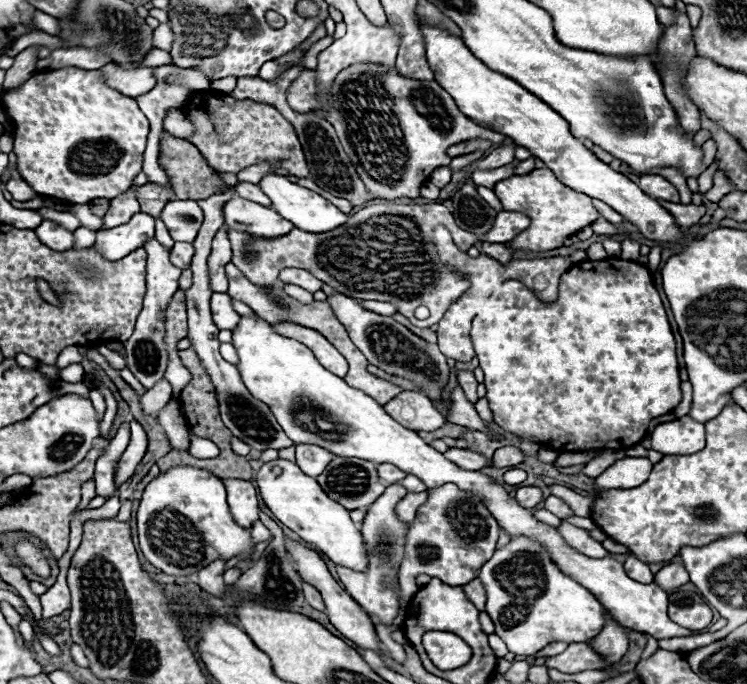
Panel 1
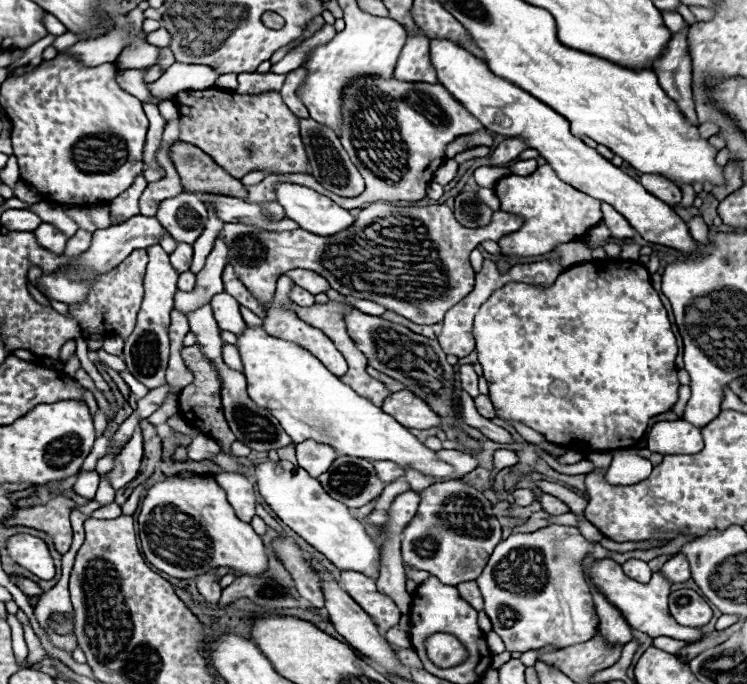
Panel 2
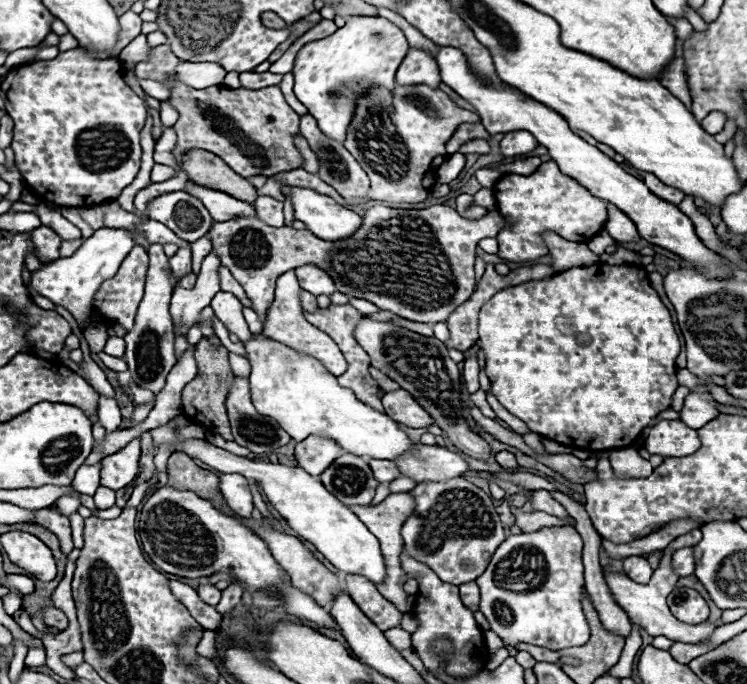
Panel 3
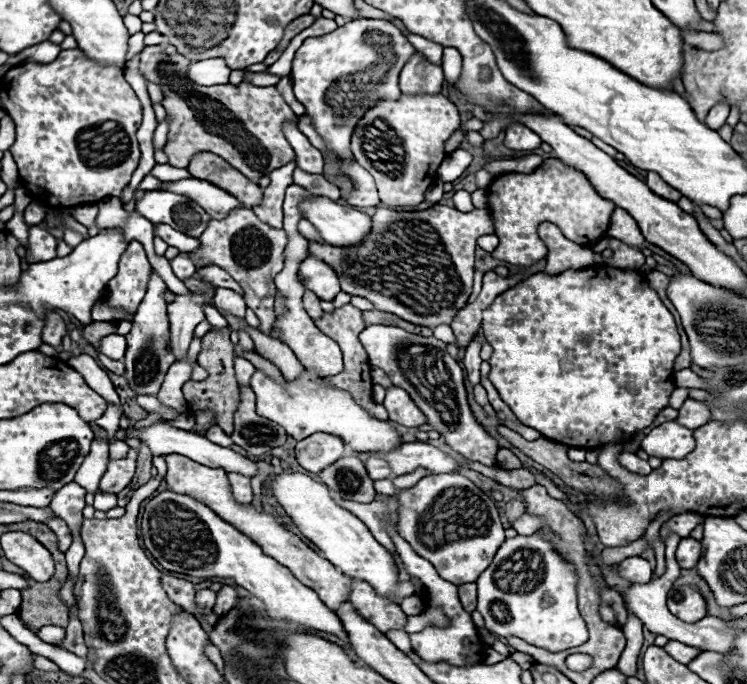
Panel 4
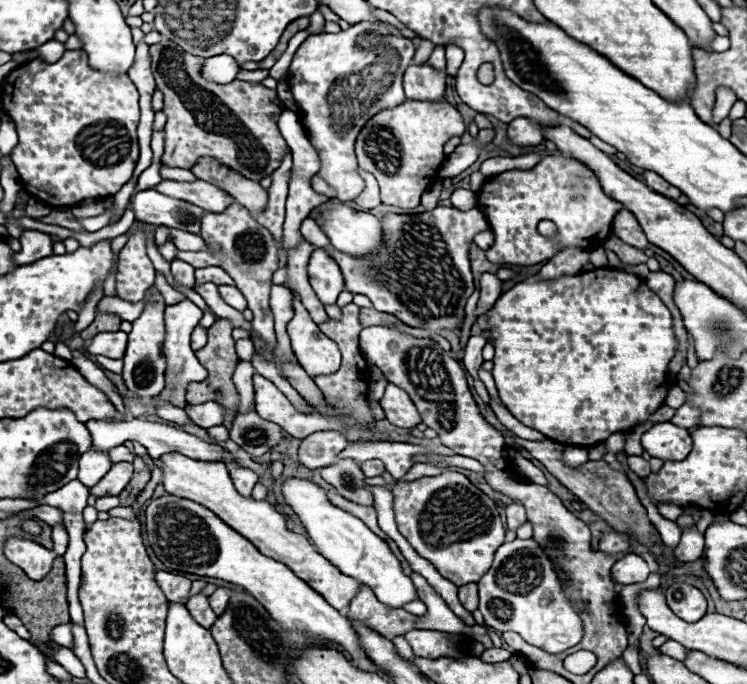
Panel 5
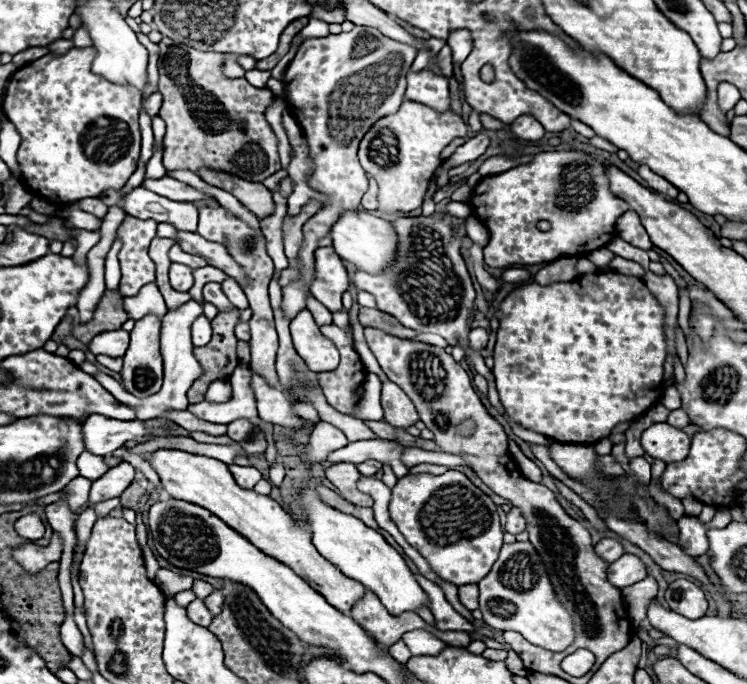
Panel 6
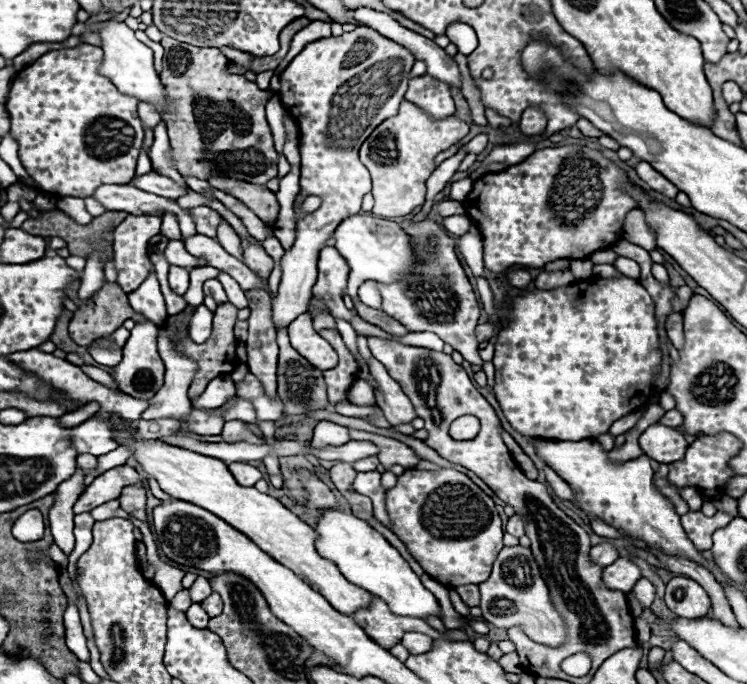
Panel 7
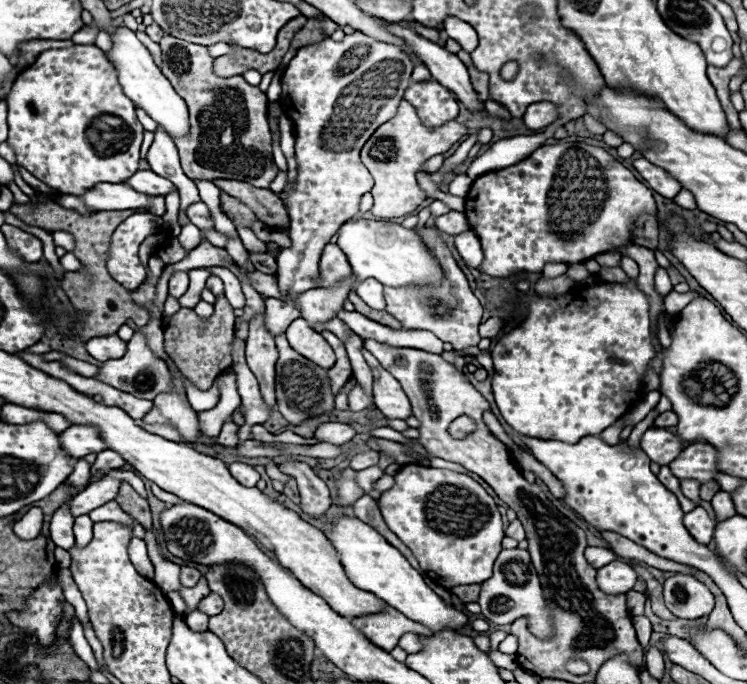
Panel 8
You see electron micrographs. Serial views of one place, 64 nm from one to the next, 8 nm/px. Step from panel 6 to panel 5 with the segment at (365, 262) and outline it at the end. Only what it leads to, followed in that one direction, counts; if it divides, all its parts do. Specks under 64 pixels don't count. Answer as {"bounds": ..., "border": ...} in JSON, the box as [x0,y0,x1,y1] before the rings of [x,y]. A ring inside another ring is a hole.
{"bounds":[312,202,380,256],"border":[[[326,202],[312,210],[312,218],[330,238],[330,244],[344,254],[366,256],[376,252],[380,244],[380,220],[368,212],[358,212],[346,204]]]}

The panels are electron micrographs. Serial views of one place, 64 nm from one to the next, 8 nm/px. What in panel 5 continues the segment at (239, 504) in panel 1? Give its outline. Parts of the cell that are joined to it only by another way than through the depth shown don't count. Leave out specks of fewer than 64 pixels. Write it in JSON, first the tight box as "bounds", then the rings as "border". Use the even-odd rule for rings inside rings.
{"bounds":[230,468,258,498],"border":[[[232,468],[230,470],[230,478],[232,478],[236,490],[246,498],[252,494],[252,488],[254,488],[254,484],[258,480],[258,476],[248,468]]]}

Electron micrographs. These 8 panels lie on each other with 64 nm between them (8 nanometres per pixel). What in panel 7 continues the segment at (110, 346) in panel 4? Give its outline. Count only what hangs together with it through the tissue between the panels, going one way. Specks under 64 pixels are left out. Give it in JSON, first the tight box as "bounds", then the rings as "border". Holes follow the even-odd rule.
{"bounds":[104,326,130,348],"border":[[[121,326],[120,328],[118,328],[118,330],[113,332],[111,335],[105,337],[104,339],[107,339],[118,347],[123,348],[129,337],[130,331]]]}

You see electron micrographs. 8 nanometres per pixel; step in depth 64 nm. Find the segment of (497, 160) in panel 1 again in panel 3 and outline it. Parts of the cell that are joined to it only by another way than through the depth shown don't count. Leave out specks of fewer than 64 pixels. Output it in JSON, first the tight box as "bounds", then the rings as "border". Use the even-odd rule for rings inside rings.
{"bounds":[500,132,538,158],"border":[[[508,132],[502,142],[500,142],[500,154],[504,158],[512,158],[512,156],[520,156],[520,154],[528,154],[530,150],[534,150],[538,144],[532,138],[532,134],[528,132]]]}

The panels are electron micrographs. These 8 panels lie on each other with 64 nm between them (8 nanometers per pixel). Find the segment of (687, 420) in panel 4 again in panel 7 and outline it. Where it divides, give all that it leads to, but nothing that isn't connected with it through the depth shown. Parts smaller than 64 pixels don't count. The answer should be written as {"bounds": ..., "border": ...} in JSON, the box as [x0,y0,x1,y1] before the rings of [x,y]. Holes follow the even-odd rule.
{"bounds":[660,410,684,428],"border":[[[670,410],[670,412],[666,412],[666,414],[662,416],[662,420],[660,420],[660,422],[664,422],[664,426],[678,428],[678,426],[682,426],[682,422],[684,422],[684,416],[682,416],[678,410]]]}

